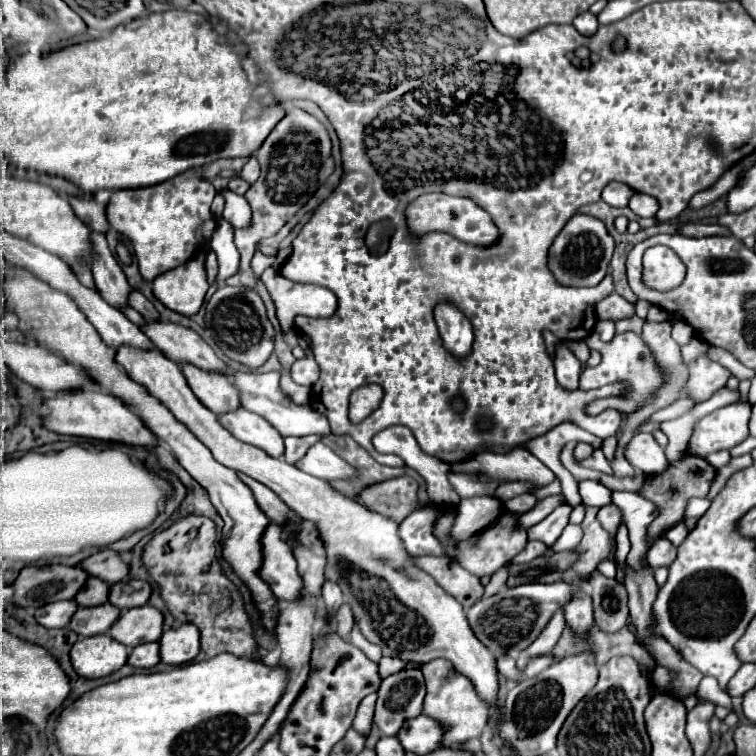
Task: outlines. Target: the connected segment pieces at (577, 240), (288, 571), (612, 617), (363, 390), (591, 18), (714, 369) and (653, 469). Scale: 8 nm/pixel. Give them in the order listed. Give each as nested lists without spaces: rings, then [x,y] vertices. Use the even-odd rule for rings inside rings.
[[[576,213],[550,247],[550,269],[558,283],[570,287],[594,287],[608,273],[608,265],[614,253],[614,239],[606,231],[606,225],[592,217]]]
[[[270,523],[262,535],[262,567],[260,577],[270,585],[282,603],[298,601],[302,595],[302,579],[296,571],[296,559],[290,543],[282,537],[282,527]]]
[[[600,573],[586,577],[594,603],[594,621],[600,631],[614,633],[628,623],[628,593],[616,579],[608,579]]]
[[[366,385],[356,389],[350,395],[350,421],[360,423],[362,419],[366,419],[380,405],[380,399],[382,389],[378,385]]]
[[[586,11],[586,13],[580,13],[580,15],[572,21],[572,25],[576,27],[576,31],[578,31],[580,35],[594,35],[594,31],[598,29],[598,19],[596,19],[596,15],[592,15],[590,11]]]
[[[700,357],[690,367],[690,379],[686,385],[688,393],[692,399],[702,403],[702,401],[710,399],[720,387],[726,387],[730,375],[732,373],[726,367],[722,367],[720,363],[712,361],[708,357]]]
[[[636,433],[626,447],[626,459],[644,473],[658,473],[666,469],[666,455],[664,449],[656,443],[652,433]]]

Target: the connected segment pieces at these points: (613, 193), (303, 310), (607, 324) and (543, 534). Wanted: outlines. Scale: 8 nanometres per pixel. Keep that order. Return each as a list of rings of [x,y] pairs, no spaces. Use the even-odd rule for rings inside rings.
[[[616,181],[614,183],[608,183],[608,187],[602,193],[602,199],[606,199],[614,207],[626,207],[628,201],[630,201],[630,197],[626,197],[624,191],[626,189],[622,187],[622,183],[616,183]]]
[[[274,267],[266,269],[260,277],[268,287],[276,309],[280,325],[286,333],[286,341],[294,347],[298,341],[294,337],[294,319],[298,315],[326,318],[336,311],[336,295],[320,285],[296,283],[280,275]]]
[[[598,321],[596,331],[600,333],[603,342],[609,342],[614,337],[614,321]]]
[[[568,503],[558,505],[552,515],[548,515],[542,523],[532,527],[532,535],[528,535],[528,541],[542,541],[546,547],[552,547],[556,543],[556,539],[560,537],[560,533],[564,531],[564,527],[568,525],[568,517],[570,517],[572,507]]]

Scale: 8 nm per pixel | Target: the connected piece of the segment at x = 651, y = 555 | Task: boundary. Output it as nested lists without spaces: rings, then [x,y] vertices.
[[[658,537],[650,551],[648,551],[648,563],[652,569],[656,567],[670,567],[676,559],[676,547],[666,539],[666,537]]]

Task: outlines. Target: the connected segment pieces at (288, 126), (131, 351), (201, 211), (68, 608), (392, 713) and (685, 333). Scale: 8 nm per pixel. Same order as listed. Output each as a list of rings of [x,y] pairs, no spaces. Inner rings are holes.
[[[290,107],[286,111],[286,117],[274,127],[274,131],[256,151],[256,159],[260,163],[260,179],[244,195],[252,207],[252,223],[244,229],[236,229],[234,241],[240,251],[240,271],[228,278],[226,285],[256,285],[256,277],[252,273],[250,263],[258,241],[278,233],[286,225],[286,221],[306,205],[306,201],[334,171],[332,141],[328,129],[316,117],[298,107]]]
[[[118,347],[118,355],[116,361],[126,369],[126,373],[130,375],[130,379],[134,379],[136,383],[144,385],[148,389],[150,395],[154,395],[162,405],[166,405],[174,417],[178,421],[182,421],[214,455],[214,459],[234,471],[242,471],[246,475],[250,475],[252,479],[260,481],[262,485],[270,487],[292,511],[296,511],[300,517],[304,517],[306,521],[312,521],[318,537],[322,541],[322,547],[326,551],[326,579],[334,579],[334,583],[338,583],[342,587],[344,593],[344,603],[350,605],[354,619],[358,621],[360,633],[374,645],[378,645],[384,653],[384,657],[398,657],[402,661],[416,661],[420,665],[444,657],[448,661],[454,663],[454,669],[462,675],[466,675],[478,695],[482,699],[486,699],[492,707],[492,711],[496,709],[496,697],[498,697],[498,669],[496,669],[496,657],[486,649],[486,645],[482,645],[482,641],[478,641],[478,637],[474,635],[474,631],[470,631],[464,607],[450,595],[446,593],[436,581],[434,577],[430,577],[426,571],[418,569],[412,561],[412,555],[404,549],[402,539],[398,537],[398,523],[394,523],[392,519],[386,519],[374,511],[370,511],[368,507],[360,505],[358,501],[350,499],[348,495],[344,495],[342,491],[336,491],[328,481],[322,481],[318,477],[312,477],[308,473],[302,473],[300,469],[296,469],[294,465],[288,465],[284,459],[276,459],[270,457],[266,451],[262,451],[260,447],[248,445],[240,439],[236,439],[234,435],[230,435],[220,423],[218,417],[206,409],[192,393],[192,389],[188,387],[182,369],[178,367],[178,363],[174,363],[172,359],[168,359],[166,355],[162,355],[158,349],[150,349],[150,351],[138,351],[138,347]]]
[[[190,169],[170,181],[150,187],[116,191],[108,201],[106,215],[110,227],[132,243],[142,277],[154,281],[158,275],[186,263],[196,251],[200,251],[202,243],[212,239],[216,219],[210,213],[210,203],[214,195],[216,189]]]
[[[74,599],[48,603],[46,607],[40,607],[36,611],[36,621],[46,629],[64,629],[70,623],[76,609],[78,609],[78,603]]]
[[[420,669],[398,671],[386,677],[378,689],[374,721],[382,735],[398,735],[404,721],[422,713],[422,701],[426,695],[424,675]]]
[[[676,321],[672,327],[672,339],[678,345],[686,345],[690,341],[690,337],[692,337],[692,327],[686,321]]]

